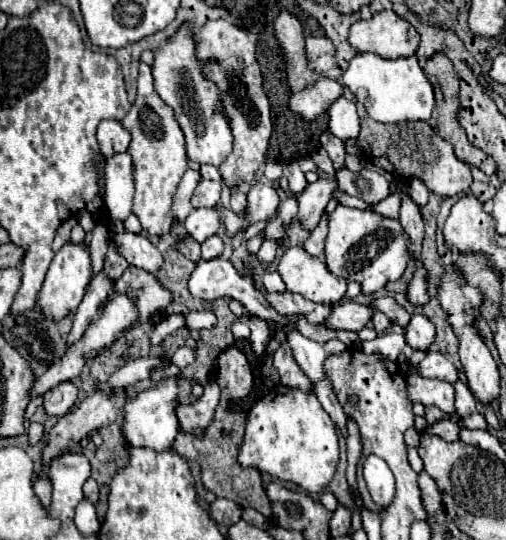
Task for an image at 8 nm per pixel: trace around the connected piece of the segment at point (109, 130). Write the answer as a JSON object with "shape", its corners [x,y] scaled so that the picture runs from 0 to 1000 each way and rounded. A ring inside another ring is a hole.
{"shape":[[[204,222],[192,237],[192,259],[204,293],[219,293],[247,281],[259,263],[259,248],[243,237],[239,222]]]}

